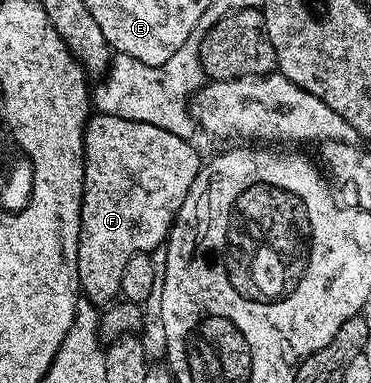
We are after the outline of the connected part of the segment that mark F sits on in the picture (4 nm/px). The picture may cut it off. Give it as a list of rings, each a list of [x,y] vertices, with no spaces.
[[[101,113],[91,114],[86,123],[84,133],[84,149],[86,150],[86,168],[84,169],[84,193],[82,194],[82,232],[78,238],[78,286],[81,294],[95,305],[110,305],[119,298],[124,281],[124,273],[132,261],[132,257],[139,253],[154,253],[167,240],[174,219],[179,209],[184,205],[188,193],[192,189],[198,171],[204,166],[204,159],[198,156],[198,151],[193,147],[190,139],[176,137],[176,133],[168,133],[168,129],[160,129],[156,125],[137,123],[124,117],[112,117]]]

